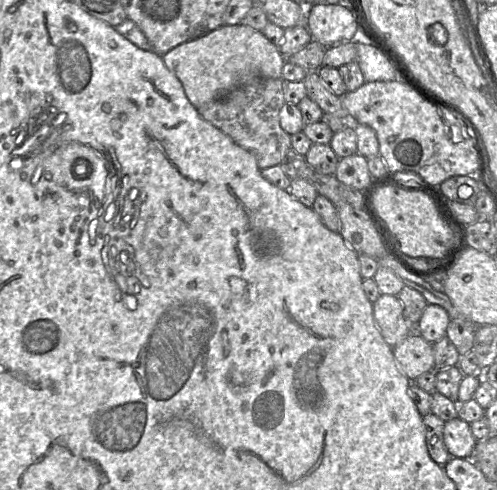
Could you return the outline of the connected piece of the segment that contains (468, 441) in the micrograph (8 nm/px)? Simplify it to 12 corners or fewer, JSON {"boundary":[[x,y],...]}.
{"boundary":[[446,421],[444,445],[451,457],[469,458],[477,439],[468,422]]}

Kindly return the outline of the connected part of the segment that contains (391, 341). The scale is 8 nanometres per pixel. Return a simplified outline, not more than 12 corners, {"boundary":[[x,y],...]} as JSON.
{"boundary":[[381,294],[373,315],[391,347],[415,331],[397,296]]}

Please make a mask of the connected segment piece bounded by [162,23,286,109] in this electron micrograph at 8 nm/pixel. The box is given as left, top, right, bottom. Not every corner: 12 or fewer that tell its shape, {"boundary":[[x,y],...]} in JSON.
{"boundary":[[223,24],[162,59],[196,109],[286,62],[262,31]]}

